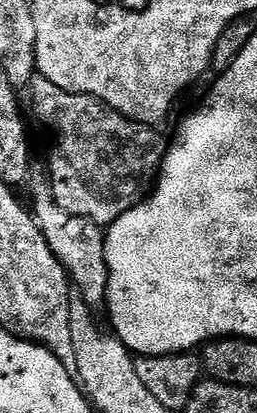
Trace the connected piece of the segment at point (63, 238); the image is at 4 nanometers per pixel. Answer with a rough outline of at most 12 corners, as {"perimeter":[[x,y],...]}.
{"perimeter":[[49,172],[28,182],[34,222],[77,296],[105,306],[103,226],[56,203]]}

